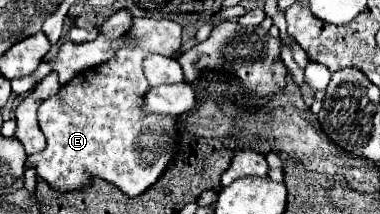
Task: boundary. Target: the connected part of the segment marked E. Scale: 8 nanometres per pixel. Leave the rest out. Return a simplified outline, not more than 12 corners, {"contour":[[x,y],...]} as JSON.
{"contour":[[135,18],[139,44],[39,106],[27,158],[67,192],[99,176],[145,192],[177,152],[175,116],[143,114],[147,54],[181,26]]}

